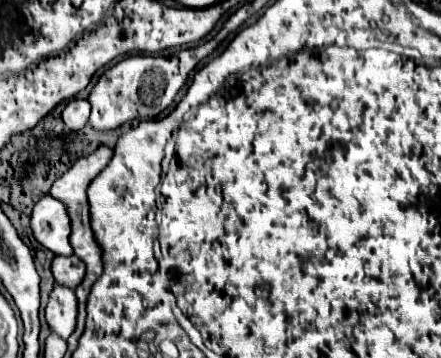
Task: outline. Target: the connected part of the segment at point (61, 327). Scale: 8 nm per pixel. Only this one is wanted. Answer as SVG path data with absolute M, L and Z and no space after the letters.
M56 285L46 305L46 321L50 329L60 337L68 339L76 329L76 315L78 315L78 299L74 289Z

